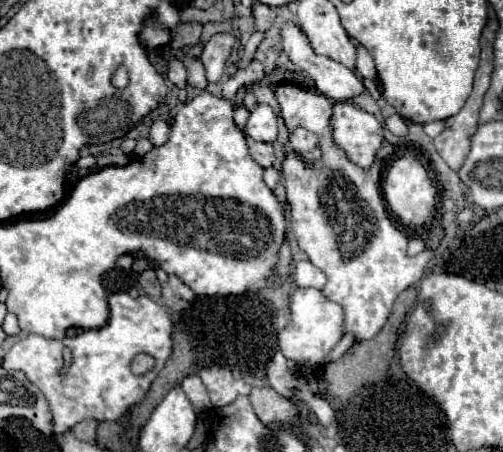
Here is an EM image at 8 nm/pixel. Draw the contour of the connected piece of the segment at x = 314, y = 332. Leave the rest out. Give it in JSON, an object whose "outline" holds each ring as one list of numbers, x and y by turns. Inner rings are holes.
{"outline":[[298,287,290,295,290,321,278,333,278,347,282,349,286,359,290,359,292,363,298,365,298,375,304,375,310,379,312,375,318,375,322,361,328,357,328,353,340,341,342,329,344,329,342,305,326,299,320,289]]}

